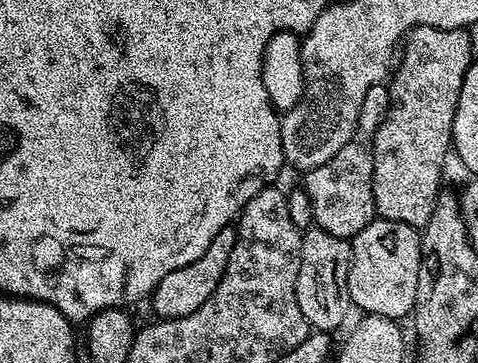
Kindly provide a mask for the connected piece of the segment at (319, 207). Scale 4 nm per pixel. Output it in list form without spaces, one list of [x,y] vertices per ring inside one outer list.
[[[385,83],[372,86],[368,94],[364,94],[364,102],[360,105],[360,118],[356,122],[356,130],[328,162],[310,169],[304,176],[304,187],[312,202],[312,214],[317,227],[323,228],[341,240],[353,241],[364,226],[376,219],[374,195],[372,194],[372,178],[374,177],[374,139],[376,130],[384,122],[390,112],[390,90]]]

